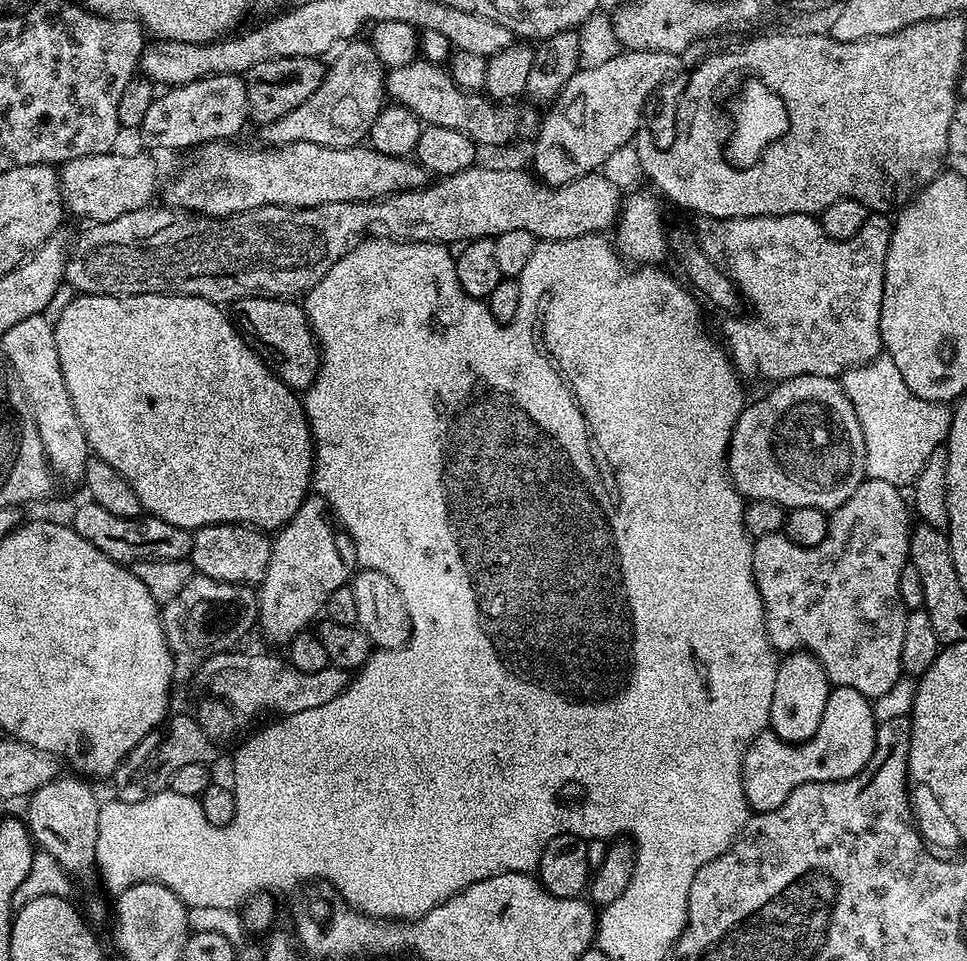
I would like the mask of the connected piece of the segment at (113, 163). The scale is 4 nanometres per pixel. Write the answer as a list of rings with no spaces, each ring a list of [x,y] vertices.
[[[118,152],[84,155],[68,160],[61,167],[60,180],[62,188],[72,188],[72,180],[76,180],[76,208],[66,208],[67,213],[75,219],[86,218],[92,224],[105,224],[124,216],[126,212],[140,209],[156,190],[151,164],[151,160],[144,156],[130,156],[126,160]]]

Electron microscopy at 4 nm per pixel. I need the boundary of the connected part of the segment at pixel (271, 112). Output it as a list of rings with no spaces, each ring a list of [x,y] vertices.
[[[291,56],[290,58],[258,62],[258,66],[254,66],[243,77],[246,86],[246,102],[248,103],[247,119],[251,123],[253,120],[256,124],[270,124],[272,126],[290,114],[296,107],[301,106],[310,97],[310,94],[314,93],[314,90],[318,90],[319,84],[324,81],[326,68],[320,63],[321,61],[315,56]]]

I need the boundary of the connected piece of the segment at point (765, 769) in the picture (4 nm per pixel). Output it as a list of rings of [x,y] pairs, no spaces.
[[[850,686],[833,687],[828,693],[826,710],[818,730],[801,744],[787,744],[771,730],[759,732],[744,752],[740,777],[744,783],[744,799],[751,811],[772,812],[798,786],[810,782],[845,780],[861,772],[868,765],[876,748],[877,721],[869,697],[850,690]]]

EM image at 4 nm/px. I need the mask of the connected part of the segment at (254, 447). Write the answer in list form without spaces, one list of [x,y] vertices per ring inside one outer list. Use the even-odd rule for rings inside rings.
[[[80,294],[69,302],[60,316],[55,317],[54,346],[58,348],[58,362],[62,368],[62,378],[66,384],[66,390],[70,394],[70,402],[74,402],[74,410],[78,414],[78,422],[88,439],[89,449],[94,453],[95,459],[106,462],[111,468],[118,470],[118,474],[122,474],[122,478],[131,482],[134,494],[138,494],[140,499],[140,507],[147,515],[157,516],[174,526],[182,526],[189,530],[205,528],[207,524],[225,523],[247,523],[261,530],[279,530],[284,527],[287,520],[296,513],[298,506],[305,500],[306,493],[310,488],[314,446],[311,442],[311,433],[308,431],[307,421],[304,419],[301,397],[295,391],[290,390],[287,384],[282,384],[273,372],[268,371],[265,364],[261,362],[248,343],[242,339],[240,333],[236,331],[229,313],[221,305],[214,303],[213,300],[207,300],[201,296],[178,296],[175,294],[146,294],[145,296],[85,296]]]

